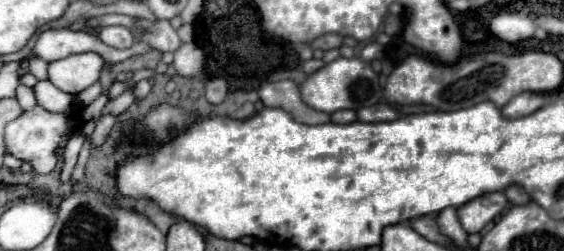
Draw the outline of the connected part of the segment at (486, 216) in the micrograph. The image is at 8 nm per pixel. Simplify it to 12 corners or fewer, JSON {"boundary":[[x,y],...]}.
{"boundary":[[503,192],[467,202],[459,212],[469,234],[481,232],[507,208]]}

